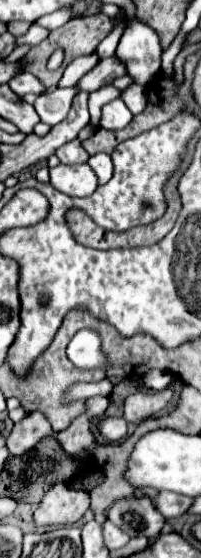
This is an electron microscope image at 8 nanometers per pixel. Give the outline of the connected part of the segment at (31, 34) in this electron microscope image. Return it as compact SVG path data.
M33 23L31 27L29 27L29 31L23 35L23 37L19 37L17 39L17 45L23 45L23 43L31 43L31 45L39 45L47 35L49 35L51 31L49 29L43 29L41 25L37 25L37 23Z

